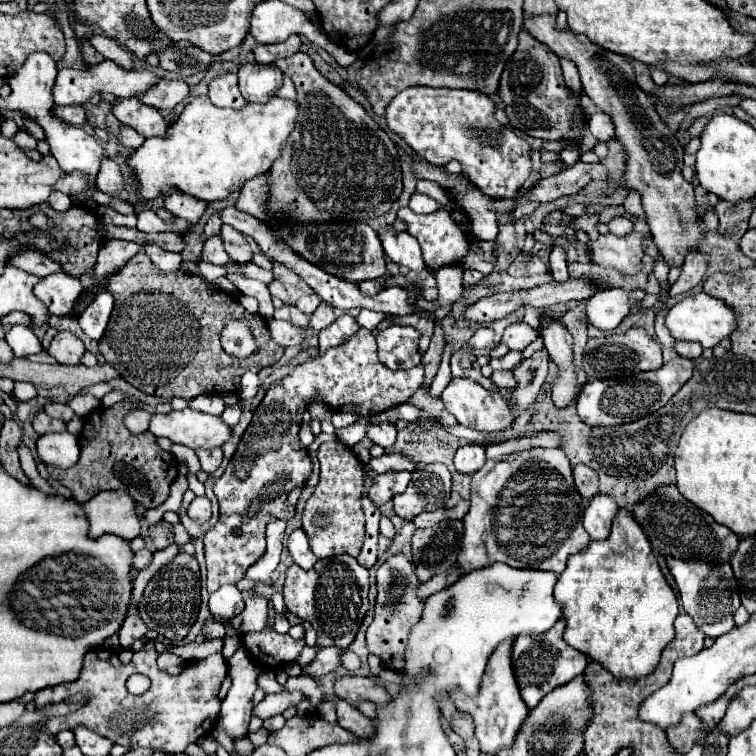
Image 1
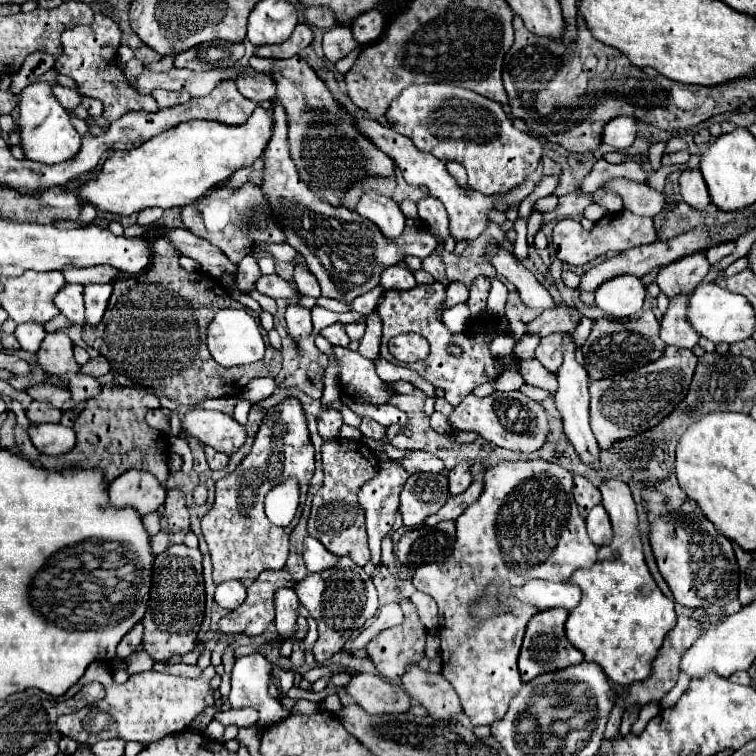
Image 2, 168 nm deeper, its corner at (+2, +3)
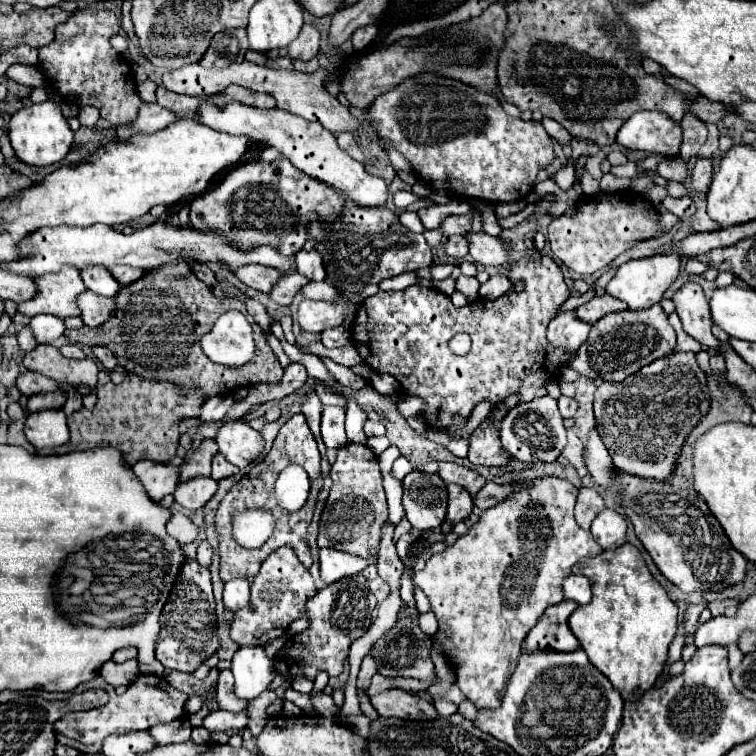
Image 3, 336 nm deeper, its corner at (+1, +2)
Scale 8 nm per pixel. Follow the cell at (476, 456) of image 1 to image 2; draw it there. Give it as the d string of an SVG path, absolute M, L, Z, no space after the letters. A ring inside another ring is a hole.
M460 462L450 474L450 494L456 492L464 492L464 488L468 488L472 484L472 472L470 472L470 462Z

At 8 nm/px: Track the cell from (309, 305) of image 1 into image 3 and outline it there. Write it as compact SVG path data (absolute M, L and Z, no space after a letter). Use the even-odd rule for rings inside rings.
M299 251L295 255L297 261L297 271L309 277L311 281L323 281L325 279L325 267L323 267L323 257L319 251Z

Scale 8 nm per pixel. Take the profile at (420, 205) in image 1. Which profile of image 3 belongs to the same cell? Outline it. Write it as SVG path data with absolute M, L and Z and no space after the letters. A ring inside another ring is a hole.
M451 215L447 217L441 227L445 237L451 237L451 235L461 235L461 233L469 233L471 231L471 215Z

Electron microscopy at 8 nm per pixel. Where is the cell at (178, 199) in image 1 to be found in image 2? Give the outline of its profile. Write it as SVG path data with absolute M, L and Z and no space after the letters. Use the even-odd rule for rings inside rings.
M244 184L240 190L210 190L206 196L202 196L198 202L182 206L180 218L184 226L194 232L196 236L206 238L212 242L212 246L218 246L232 264L240 262L246 252L252 252L256 244L260 242L284 242L284 236L280 232L280 226L276 224L260 188L252 184Z

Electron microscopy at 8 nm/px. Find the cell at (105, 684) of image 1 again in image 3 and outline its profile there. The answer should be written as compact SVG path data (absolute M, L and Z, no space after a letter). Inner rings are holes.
M97 675L95 679L87 683L81 683L77 691L87 691L87 689L105 689L109 693L109 703L99 709L91 709L91 711L65 713L55 723L57 741L67 747L75 747L79 753L101 753L105 737L115 735L115 733L121 735L121 733L131 733L131 731L145 731L159 723L171 723L185 715L183 711L185 701L189 699L189 695L173 689L163 677L157 677L157 675L139 675L127 687L123 695L117 695L115 689L109 683L105 683L101 675Z

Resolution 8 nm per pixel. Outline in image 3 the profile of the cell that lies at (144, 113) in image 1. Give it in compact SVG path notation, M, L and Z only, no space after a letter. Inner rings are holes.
M79 9L75 11L65 23L57 25L55 29L55 39L53 43L45 45L39 49L39 61L43 63L43 73L47 87L63 97L63 103L73 105L73 107L83 107L83 105L95 105L101 111L101 117L111 121L115 127L125 125L137 119L137 109L143 103L135 91L135 77L131 63L119 55L109 39L119 33L119 19L113 11L95 11L95 9Z

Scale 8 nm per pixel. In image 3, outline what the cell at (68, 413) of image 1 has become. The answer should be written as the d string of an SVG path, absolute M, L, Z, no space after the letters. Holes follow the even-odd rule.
M27 371L23 375L17 377L17 389L31 397L31 395L37 395L37 393L45 393L45 391L55 391L57 389L57 383L41 373L33 373L33 371Z

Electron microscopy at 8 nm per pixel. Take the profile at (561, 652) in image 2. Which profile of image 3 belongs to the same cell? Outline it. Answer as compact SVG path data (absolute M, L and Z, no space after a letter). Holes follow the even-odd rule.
M561 601L545 609L537 625L529 631L525 639L525 649L555 649L555 651L573 651L579 649L579 641L569 629L569 615L577 609L577 601Z

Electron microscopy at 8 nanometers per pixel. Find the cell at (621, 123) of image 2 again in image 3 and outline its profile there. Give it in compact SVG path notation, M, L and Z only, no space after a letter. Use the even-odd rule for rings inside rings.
M637 111L619 129L617 143L627 149L675 157L679 155L681 135L683 135L681 125L673 121L667 113Z

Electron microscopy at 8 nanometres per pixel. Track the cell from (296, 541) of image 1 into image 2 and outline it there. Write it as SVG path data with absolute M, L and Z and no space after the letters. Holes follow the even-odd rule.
M312 536L304 538L304 564L308 568L308 572L320 572L324 568L332 568L332 564L336 564L336 556L332 556L330 552L326 552L326 548L322 548L320 542L316 542Z

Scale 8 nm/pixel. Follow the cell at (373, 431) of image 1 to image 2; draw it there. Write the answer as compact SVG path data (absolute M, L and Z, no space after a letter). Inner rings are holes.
M362 418L362 424L360 424L360 432L368 438L384 438L386 436L386 426L378 424L376 420L372 418Z

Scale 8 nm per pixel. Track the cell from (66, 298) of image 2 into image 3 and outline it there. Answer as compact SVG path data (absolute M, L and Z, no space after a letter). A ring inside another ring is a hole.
M91 291L81 293L77 303L81 305L81 319L89 327L103 325L109 319L109 315L117 309L117 303L113 297L101 297Z

